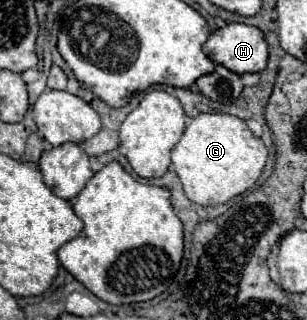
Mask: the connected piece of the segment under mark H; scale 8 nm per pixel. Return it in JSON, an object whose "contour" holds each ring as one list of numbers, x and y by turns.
{"contour":[[231,22,215,30,203,46,203,52,231,72,261,72,267,66,267,42,257,26]]}

